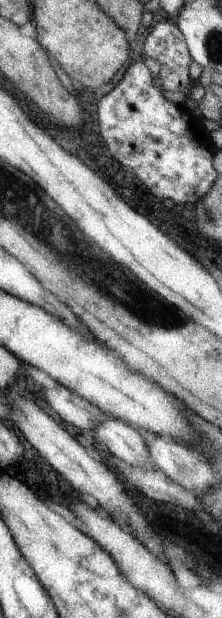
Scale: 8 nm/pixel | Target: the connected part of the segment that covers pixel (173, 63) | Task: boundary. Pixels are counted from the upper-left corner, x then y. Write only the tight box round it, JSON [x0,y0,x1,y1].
[142,20,192,94]

